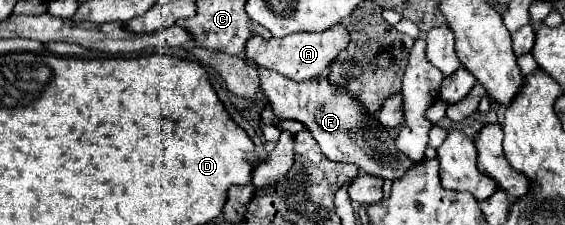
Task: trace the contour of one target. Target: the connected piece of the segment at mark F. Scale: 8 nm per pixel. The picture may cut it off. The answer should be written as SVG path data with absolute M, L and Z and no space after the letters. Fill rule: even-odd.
M257 68L257 72L261 78L261 92L273 108L273 114L281 120L299 120L329 160L355 164L361 168L361 172L379 176L383 180L395 180L413 166L403 152L395 150L395 142L387 134L385 126L381 126L375 116L367 114L357 98L353 98L349 92L337 90L327 76L307 82L291 82L289 78L267 68Z

